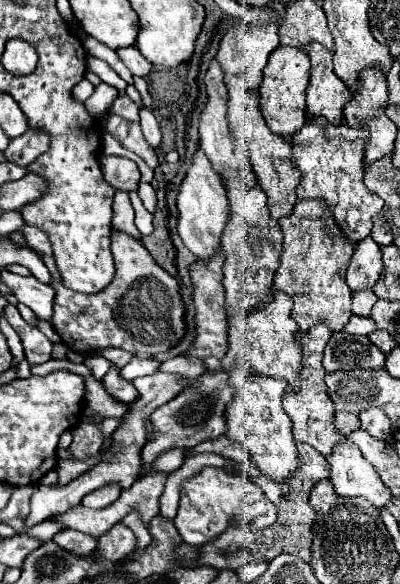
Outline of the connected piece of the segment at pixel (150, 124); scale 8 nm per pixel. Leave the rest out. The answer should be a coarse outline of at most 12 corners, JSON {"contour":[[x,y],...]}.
{"contour":[[140,107],[140,127],[152,147],[160,143],[160,127],[154,113]]}

